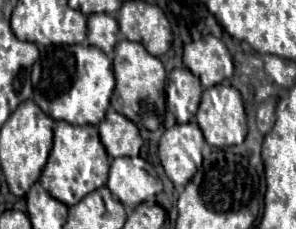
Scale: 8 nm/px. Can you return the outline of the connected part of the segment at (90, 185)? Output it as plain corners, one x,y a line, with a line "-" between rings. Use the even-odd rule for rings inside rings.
68,122
54,124
54,146
48,156
48,164
42,170
40,184
66,206
74,206
90,192
98,190
108,180
110,158
100,142
96,126
72,126

